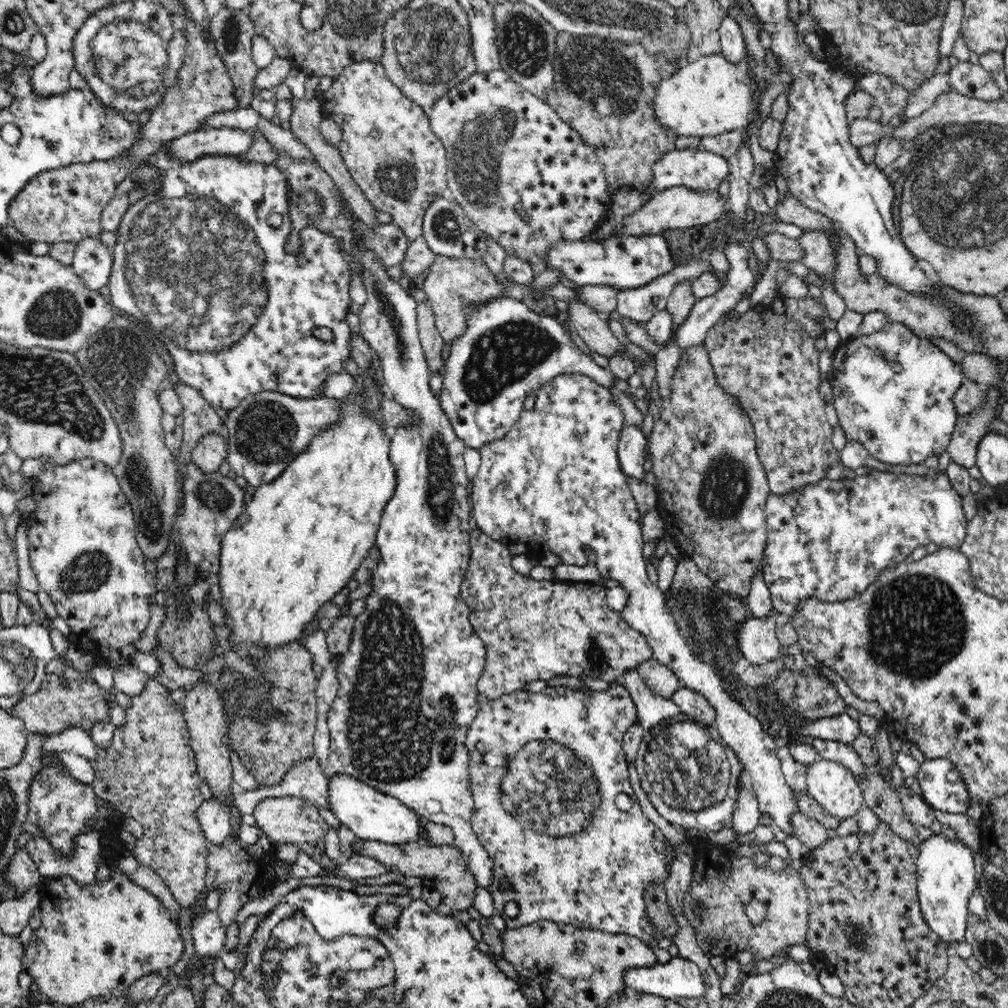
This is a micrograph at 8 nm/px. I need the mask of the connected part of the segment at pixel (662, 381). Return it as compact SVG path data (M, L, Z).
M670 343L653 355L656 369L656 391L658 396L665 401L669 399L673 387L674 373L681 361L680 348L676 343Z

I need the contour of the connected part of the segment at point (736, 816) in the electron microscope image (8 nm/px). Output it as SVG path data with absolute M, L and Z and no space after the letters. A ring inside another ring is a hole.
M746 773L740 774L736 780L736 806L733 813L731 825L738 834L752 832L761 822L759 804L753 785Z

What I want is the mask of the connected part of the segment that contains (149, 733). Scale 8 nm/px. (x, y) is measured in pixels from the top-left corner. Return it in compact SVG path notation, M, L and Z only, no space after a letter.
M150 680L138 696L131 698L131 705L125 710L126 722L114 731L112 745L108 749L98 749L97 761L91 762L95 770L91 787L100 798L111 802L120 816L133 818L142 824L143 836L136 840L133 855L160 875L181 906L192 906L206 886L208 868L209 846L197 818L198 808L204 802L200 795L203 780L196 771L187 722L182 712L174 707L170 693L170 689L157 680Z

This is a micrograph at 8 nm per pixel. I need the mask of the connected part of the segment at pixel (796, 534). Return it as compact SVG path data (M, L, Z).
M872 469L871 474L857 476L854 480L824 479L806 485L799 493L770 493L765 513L768 542L760 572L770 591L773 611L785 620L798 614L804 600L834 603L857 598L863 594L866 586L874 583L878 574L892 564L907 560L916 548L934 543L940 548L958 550L965 540L968 524L962 510L962 497L954 490L946 475L896 475L876 469Z

